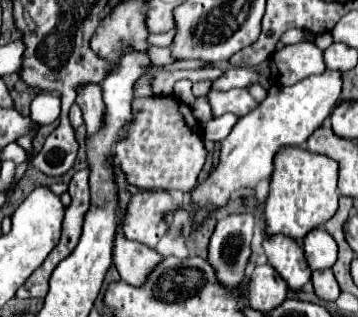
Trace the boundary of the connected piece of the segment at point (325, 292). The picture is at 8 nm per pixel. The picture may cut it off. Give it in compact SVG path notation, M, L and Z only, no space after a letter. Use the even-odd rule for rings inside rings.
M316 270L312 272L312 284L314 284L314 292L318 298L322 300L336 300L340 296L340 288L338 282L332 274L332 270Z

